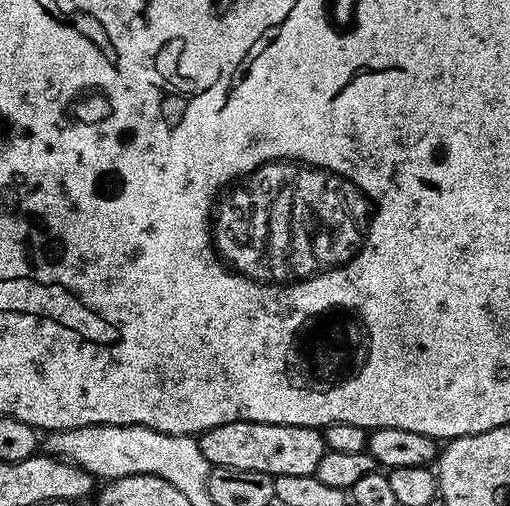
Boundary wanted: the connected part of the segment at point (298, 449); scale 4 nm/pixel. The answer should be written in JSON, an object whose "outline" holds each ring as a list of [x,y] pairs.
{"outline":[[[234,421],[218,425],[209,431],[201,431],[198,442],[202,457],[206,457],[212,468],[251,469],[273,477],[314,475],[318,469],[318,461],[322,461],[326,450],[323,434],[317,428],[254,421]]]}

